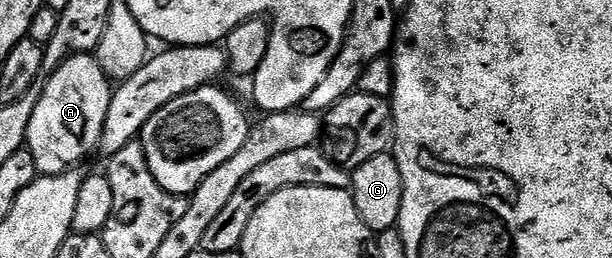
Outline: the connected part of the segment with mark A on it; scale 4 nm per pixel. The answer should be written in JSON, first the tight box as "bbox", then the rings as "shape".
{"bbox":[26,54,113,175],"shape":[[[95,54],[71,55],[60,68],[47,76],[44,92],[34,109],[34,117],[30,117],[26,150],[34,157],[34,165],[40,175],[61,175],[81,166],[87,155],[96,155],[100,146],[102,129],[106,125],[106,113],[110,109],[113,84],[107,73],[100,68]]]}

